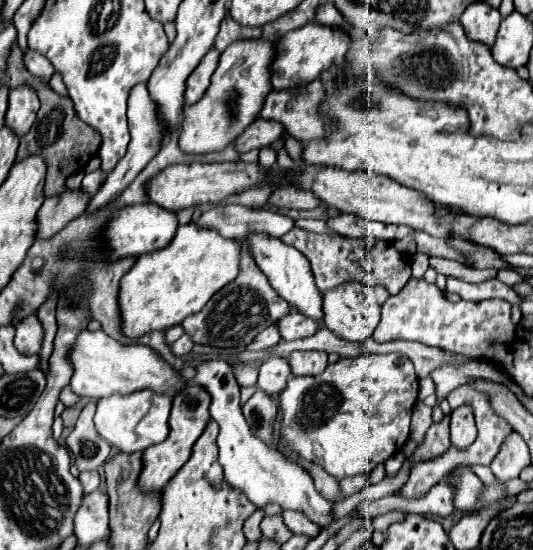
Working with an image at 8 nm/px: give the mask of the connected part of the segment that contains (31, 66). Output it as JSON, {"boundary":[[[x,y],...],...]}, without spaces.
{"boundary":[[[28,50],[26,54],[24,54],[24,64],[26,64],[26,68],[30,70],[30,74],[34,74],[34,76],[38,76],[44,84],[50,84],[50,80],[52,80],[52,76],[54,76],[54,68],[52,68],[52,64],[44,58],[44,56],[40,56],[38,52],[32,52],[32,50]]]}

